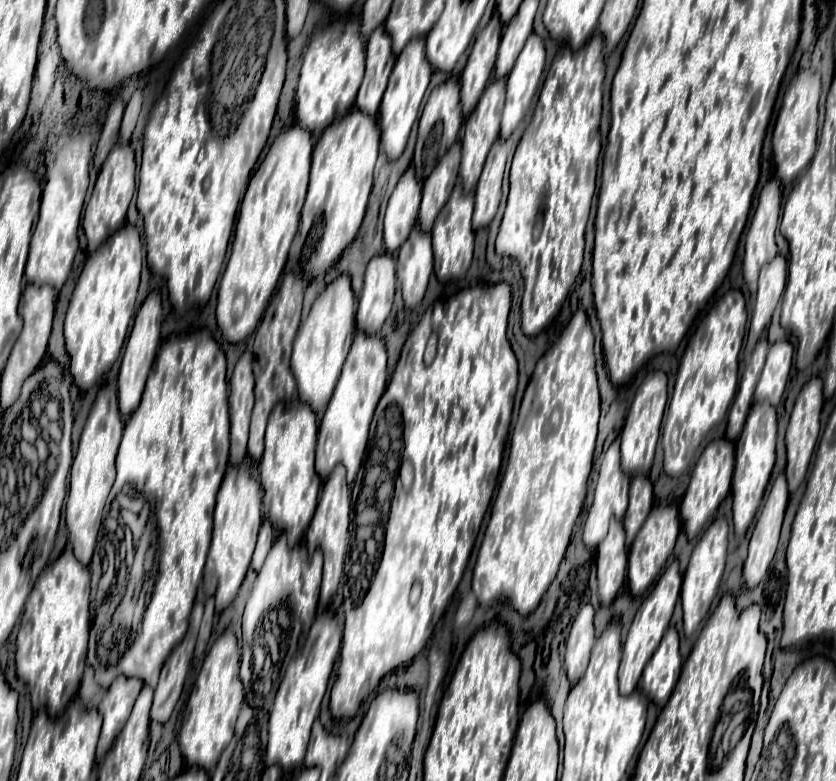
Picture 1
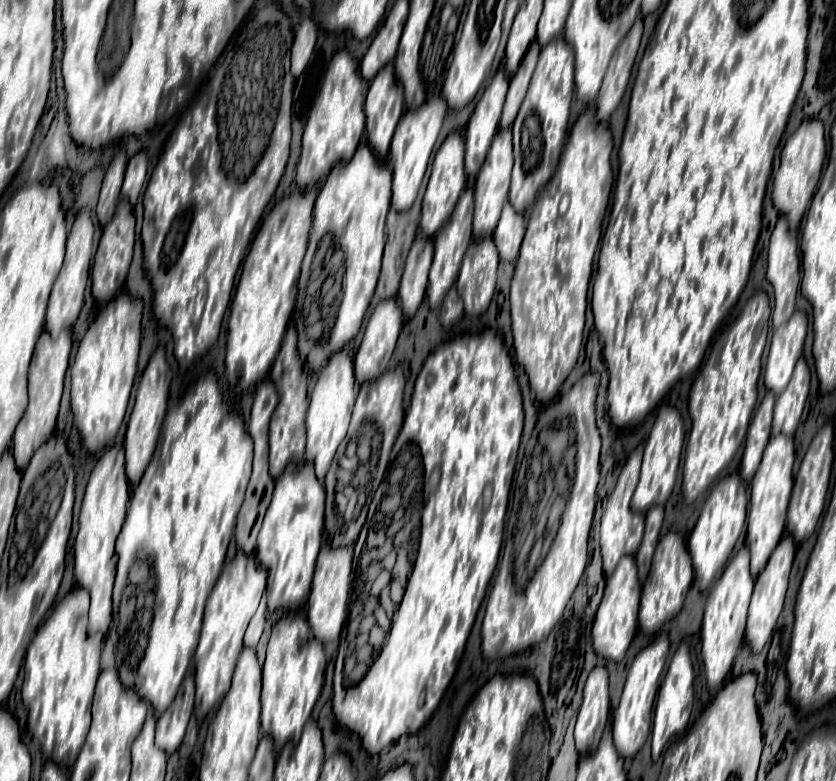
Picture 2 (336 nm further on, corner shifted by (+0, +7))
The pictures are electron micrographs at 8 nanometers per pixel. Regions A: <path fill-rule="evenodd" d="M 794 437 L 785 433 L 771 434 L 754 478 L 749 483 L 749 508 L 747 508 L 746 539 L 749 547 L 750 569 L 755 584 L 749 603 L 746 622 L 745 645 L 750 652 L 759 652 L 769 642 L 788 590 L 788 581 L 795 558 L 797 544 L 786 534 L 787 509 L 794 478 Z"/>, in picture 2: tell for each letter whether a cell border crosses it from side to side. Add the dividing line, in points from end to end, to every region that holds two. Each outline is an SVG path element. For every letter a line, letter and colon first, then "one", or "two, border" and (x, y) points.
A: two, border (785, 532), (769, 555), (764, 566), (756, 575), (756, 578)

